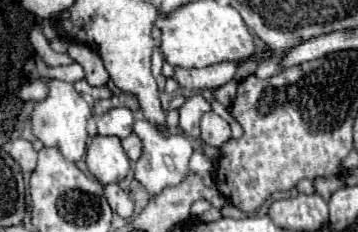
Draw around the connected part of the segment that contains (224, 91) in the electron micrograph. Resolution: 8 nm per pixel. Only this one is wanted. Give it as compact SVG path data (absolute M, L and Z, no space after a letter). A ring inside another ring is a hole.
M232 79L232 81L228 81L226 85L214 89L214 95L216 95L216 99L218 99L222 105L230 107L230 105L232 105L232 99L236 97L236 87L238 87L238 83Z

